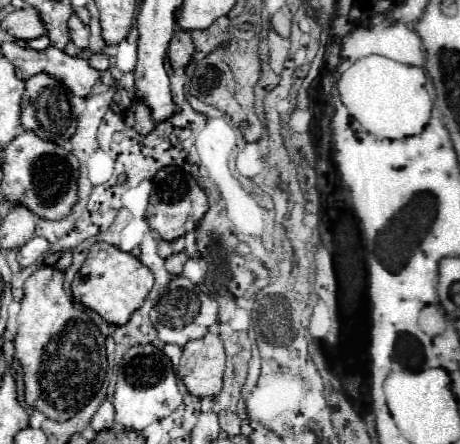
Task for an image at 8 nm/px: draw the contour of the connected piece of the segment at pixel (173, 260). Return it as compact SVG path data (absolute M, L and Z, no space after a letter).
M175 253L175 255L171 255L169 259L165 259L165 267L167 267L169 273L181 275L185 261L187 261L187 255L185 255L185 253Z

